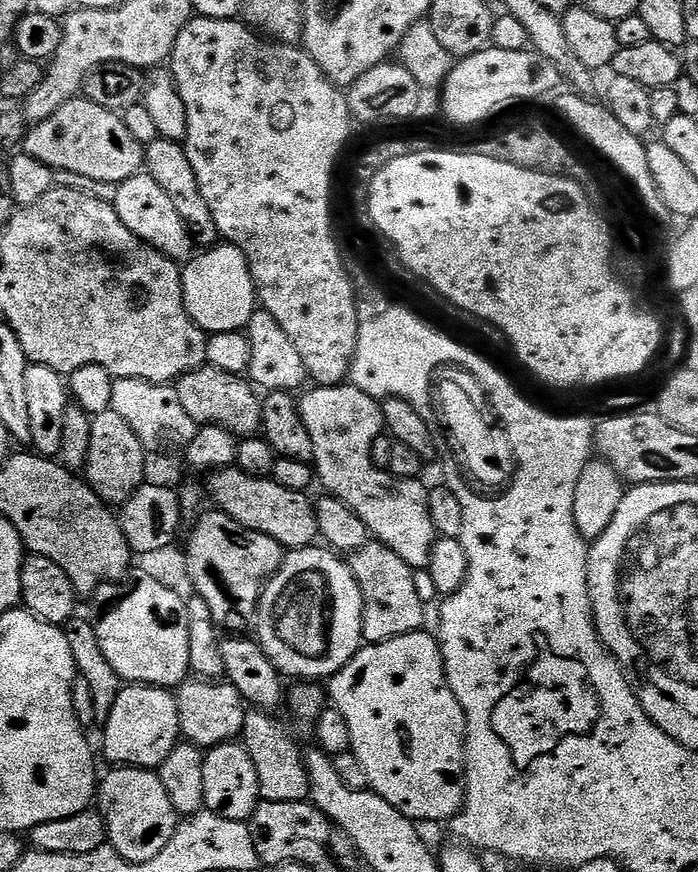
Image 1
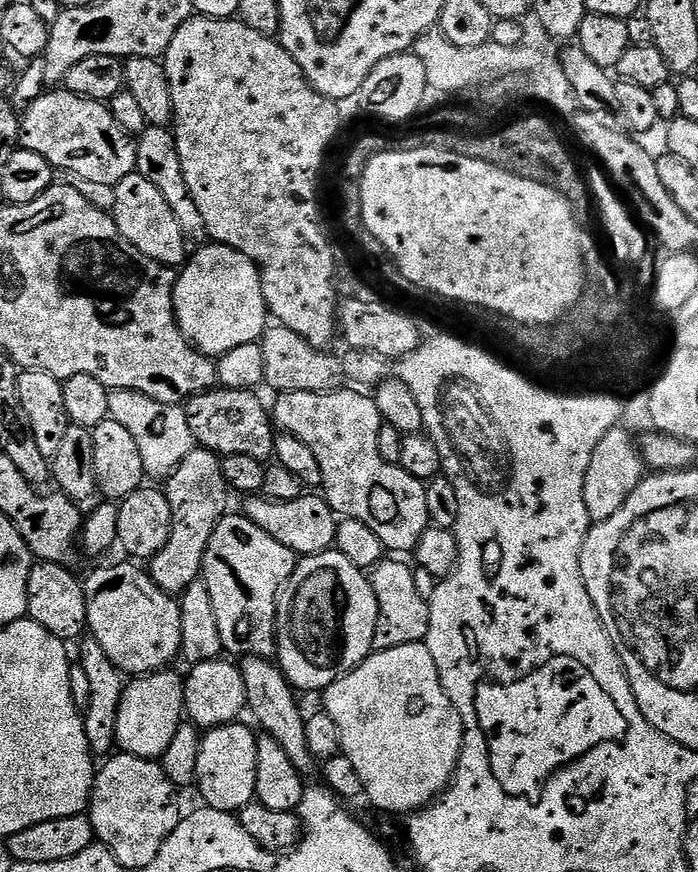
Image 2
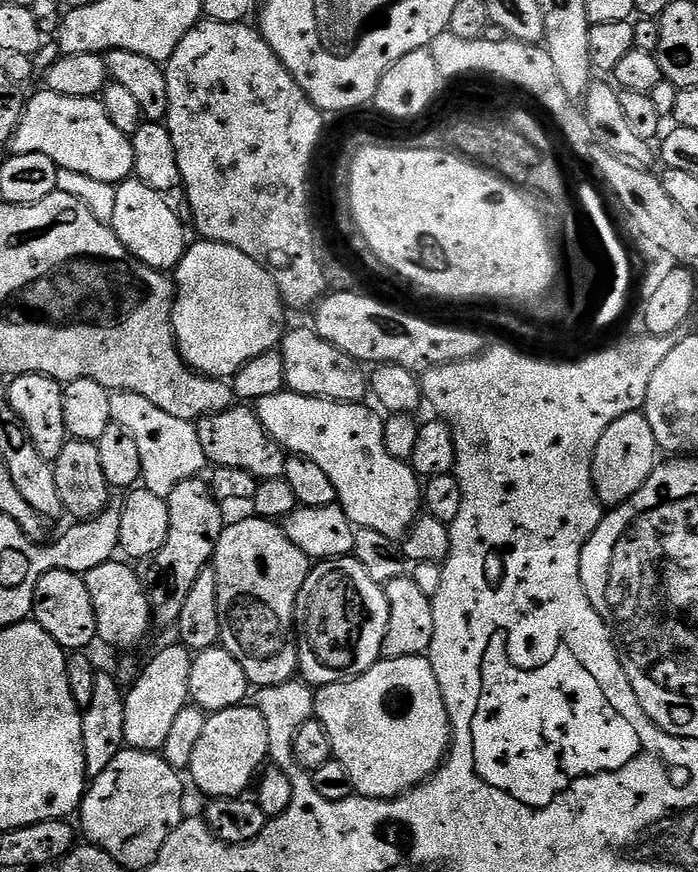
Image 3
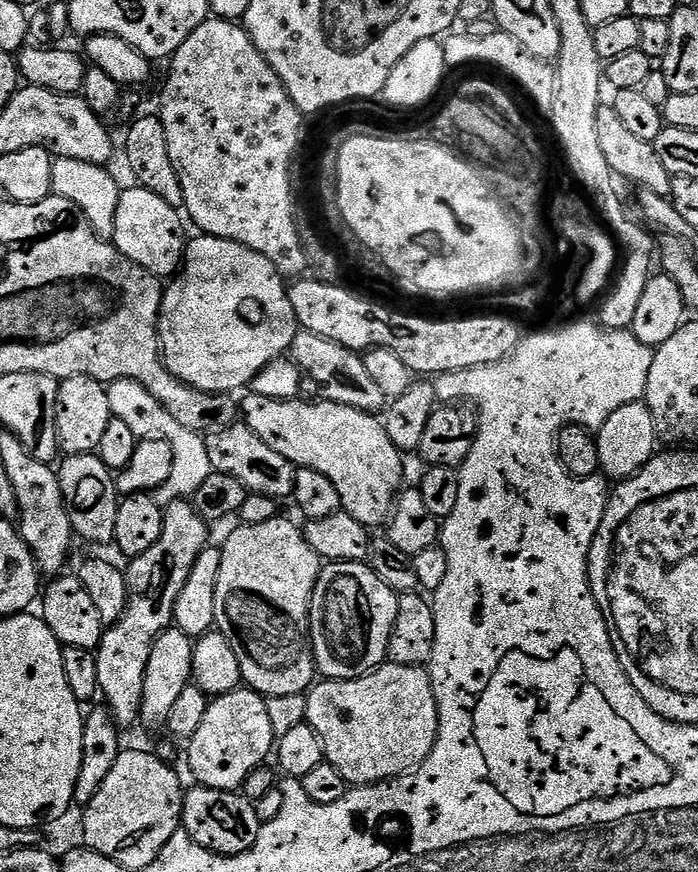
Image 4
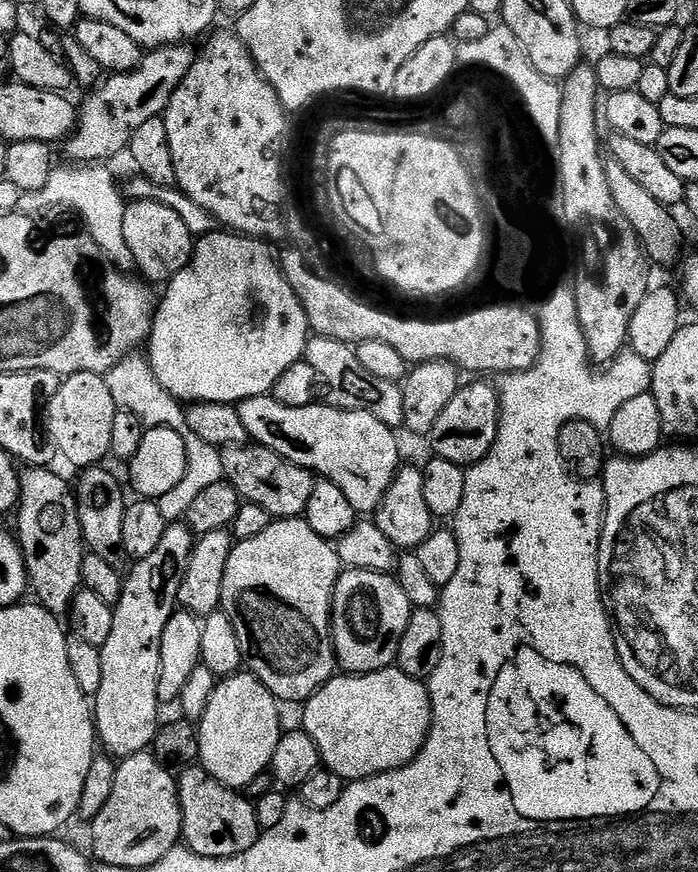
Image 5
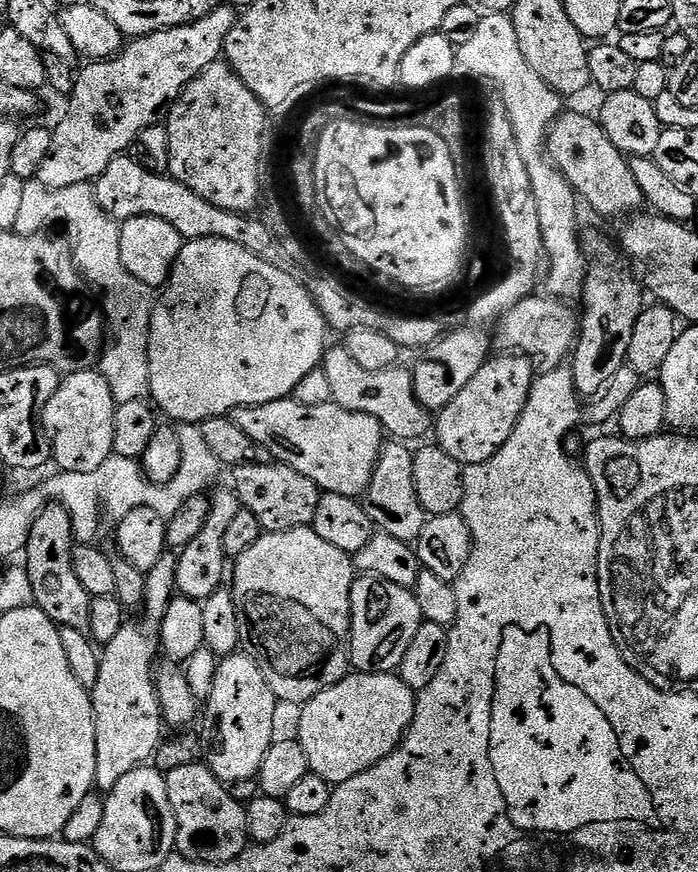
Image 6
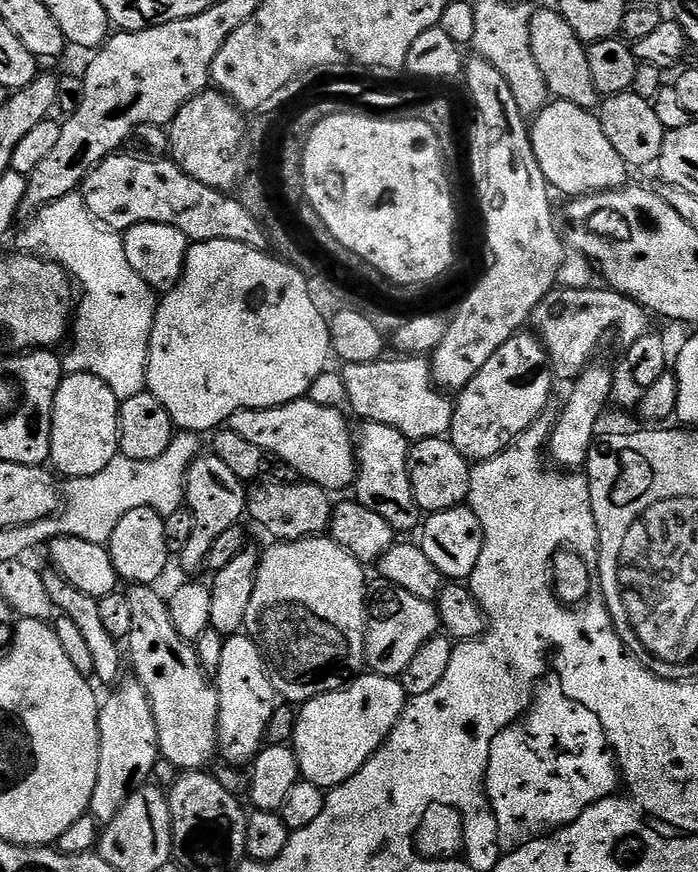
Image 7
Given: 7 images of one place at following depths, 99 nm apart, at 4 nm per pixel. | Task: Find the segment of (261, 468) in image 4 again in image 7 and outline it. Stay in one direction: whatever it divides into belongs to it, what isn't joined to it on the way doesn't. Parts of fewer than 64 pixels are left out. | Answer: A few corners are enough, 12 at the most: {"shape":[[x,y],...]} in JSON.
{"shape":[[317,484],[247,489],[247,519],[276,542],[321,535],[334,500]]}

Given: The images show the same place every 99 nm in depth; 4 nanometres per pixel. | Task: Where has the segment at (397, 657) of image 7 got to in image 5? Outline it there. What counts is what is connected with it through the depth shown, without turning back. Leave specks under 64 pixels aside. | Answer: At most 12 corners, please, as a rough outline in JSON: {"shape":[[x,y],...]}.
{"shape":[[341,571],[330,629],[348,674],[396,664],[413,606],[395,575]]}

